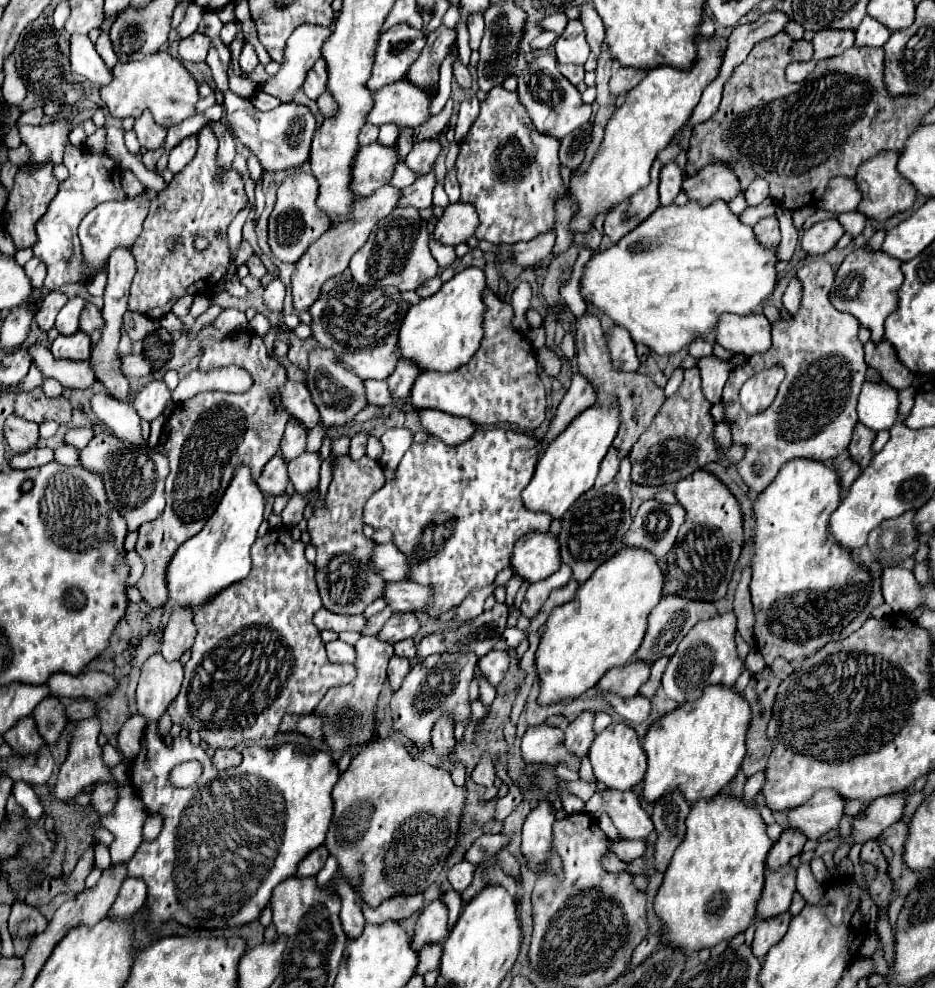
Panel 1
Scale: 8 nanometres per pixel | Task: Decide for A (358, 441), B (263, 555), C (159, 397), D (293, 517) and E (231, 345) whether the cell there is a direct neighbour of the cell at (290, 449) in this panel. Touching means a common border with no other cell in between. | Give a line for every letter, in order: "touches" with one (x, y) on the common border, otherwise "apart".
A: apart
B: apart
C: apart
D: apart
E: touches (282, 435)

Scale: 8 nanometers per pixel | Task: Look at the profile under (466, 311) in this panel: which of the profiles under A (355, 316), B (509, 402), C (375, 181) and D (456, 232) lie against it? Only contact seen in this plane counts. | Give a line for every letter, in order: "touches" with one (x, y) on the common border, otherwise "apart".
A: touches (398, 331)
B: touches (477, 348)
C: apart
D: apart

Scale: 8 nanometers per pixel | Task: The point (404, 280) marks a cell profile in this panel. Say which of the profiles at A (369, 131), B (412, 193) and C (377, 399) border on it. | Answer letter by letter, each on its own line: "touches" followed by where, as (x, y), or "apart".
A: apart
B: touches (409, 205)
C: apart

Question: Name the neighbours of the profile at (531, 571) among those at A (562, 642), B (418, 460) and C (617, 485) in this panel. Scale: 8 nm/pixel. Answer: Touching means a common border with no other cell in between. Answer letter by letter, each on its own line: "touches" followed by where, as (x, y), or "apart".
A: apart
B: touches (520, 537)
C: touches (559, 549)

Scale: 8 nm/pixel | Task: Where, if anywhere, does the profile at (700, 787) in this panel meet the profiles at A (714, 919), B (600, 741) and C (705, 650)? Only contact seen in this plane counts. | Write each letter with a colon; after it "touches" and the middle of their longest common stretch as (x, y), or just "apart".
A: touches (707, 800)
B: touches (646, 761)
C: touches (703, 690)

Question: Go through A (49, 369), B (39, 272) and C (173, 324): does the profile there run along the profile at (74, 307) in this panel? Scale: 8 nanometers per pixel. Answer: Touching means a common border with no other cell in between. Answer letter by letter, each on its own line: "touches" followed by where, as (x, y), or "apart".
A: apart
B: apart
C: apart

